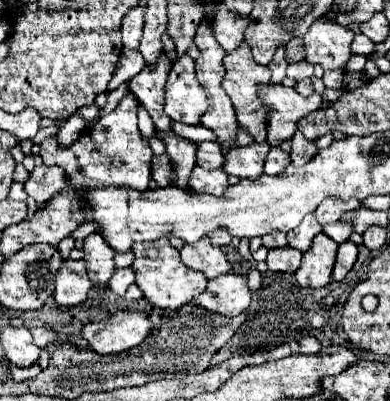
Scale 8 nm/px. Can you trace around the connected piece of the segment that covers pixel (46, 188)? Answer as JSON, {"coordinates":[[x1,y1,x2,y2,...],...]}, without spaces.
{"coordinates":[[40,165,30,173,30,179,24,183,24,191,36,199,38,207,46,205,60,189,64,187,64,169]]}

